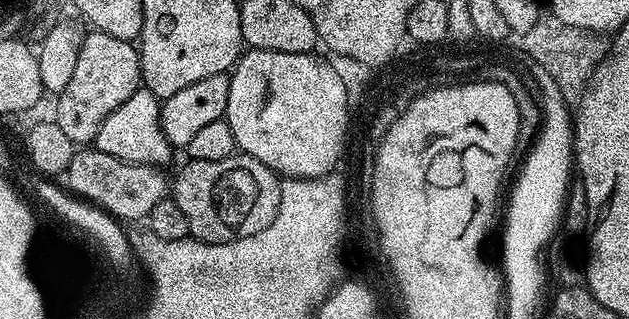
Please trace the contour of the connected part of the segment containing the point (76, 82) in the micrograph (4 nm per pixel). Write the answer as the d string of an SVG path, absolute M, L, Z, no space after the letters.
M111 35L107 39L92 38L92 41L83 38L72 81L68 81L56 99L56 122L74 144L93 144L96 133L100 133L100 125L104 125L104 117L128 101L128 97L132 97L132 93L139 91L142 86L142 60L139 48L134 43Z

